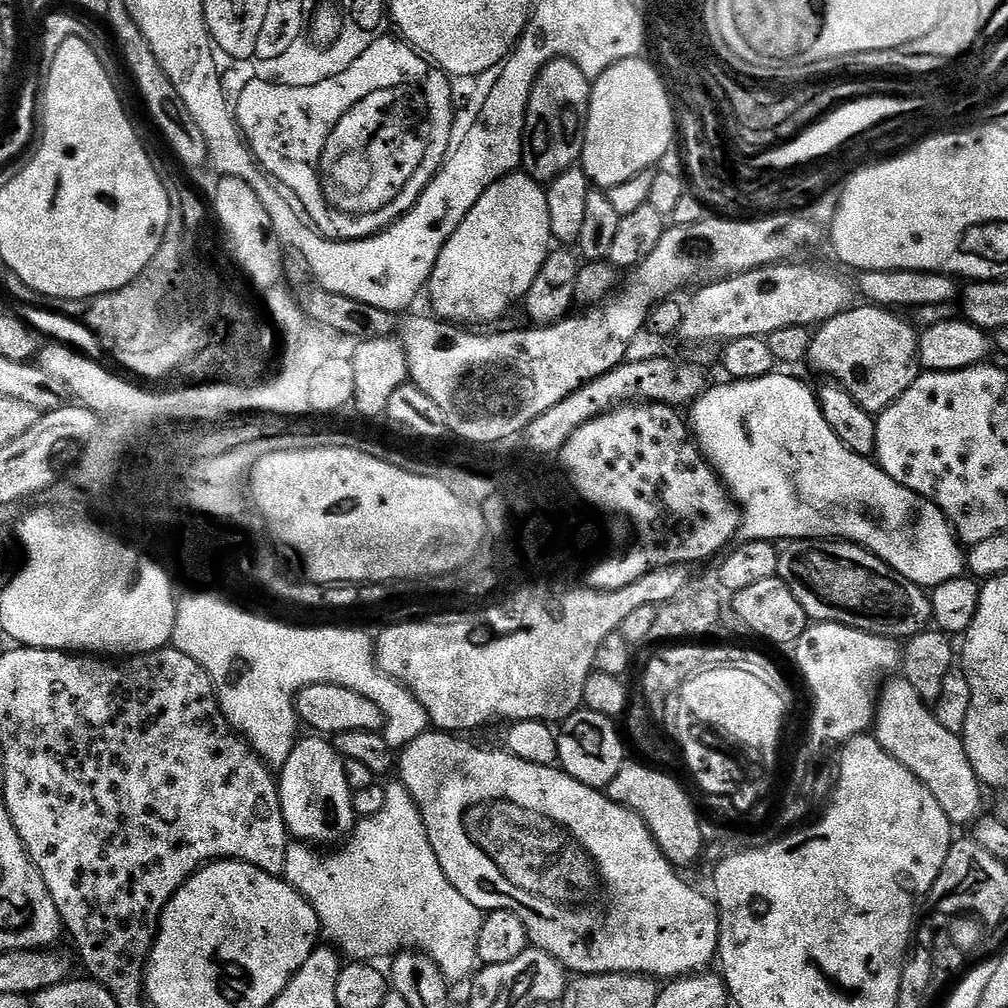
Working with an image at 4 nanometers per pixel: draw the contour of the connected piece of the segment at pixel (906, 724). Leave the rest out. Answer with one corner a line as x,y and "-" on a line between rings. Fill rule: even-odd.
892,678
883,685
874,713
874,735
894,759
902,762
934,794
938,806
954,826
971,825
981,815
982,785
970,766
964,741
957,733
939,724
929,705
903,678
-
897,679
897,680
896,680

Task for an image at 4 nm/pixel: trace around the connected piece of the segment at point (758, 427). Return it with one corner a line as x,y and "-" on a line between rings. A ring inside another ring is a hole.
773,374
757,380
738,380
727,383
720,384
717,388
709,387
697,398
695,404
691,405
690,408
693,420
691,420
691,423
694,425
694,436
702,449
703,455
707,457
720,479
724,481
733,501
742,509
739,535
744,536
745,541
847,542
863,548
866,552
871,552
873,556
887,564
901,580
921,590
937,588
942,582
957,579
965,571
965,557
962,552
956,549
956,546
958,547
957,539
950,533
940,508
918,493
903,488
898,482
891,480
871,459
852,453
834,434
834,430
830,430
830,426
820,409
817,395
811,392
802,381
795,380
792,376

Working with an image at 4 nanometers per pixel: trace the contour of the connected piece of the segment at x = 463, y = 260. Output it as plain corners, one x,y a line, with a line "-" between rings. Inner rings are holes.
527,174
504,176
498,183
490,185
478,202
474,202
470,214
466,214
458,230
454,230
446,246
442,246
426,285
426,296
432,299
432,308
437,312
433,313
452,326
492,324
502,319
508,307
519,305
530,286
534,286
534,278
538,278
538,270
542,270
553,244
548,194
541,181
533,180

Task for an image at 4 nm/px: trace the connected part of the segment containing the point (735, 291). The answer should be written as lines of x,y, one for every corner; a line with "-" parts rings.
796,262
754,268
751,272
703,285
683,309
679,338
692,344
708,344
711,340
727,342
751,336
766,338
774,330
786,330
786,326
811,329
848,311
854,297
849,281
847,284
820,268
792,263

